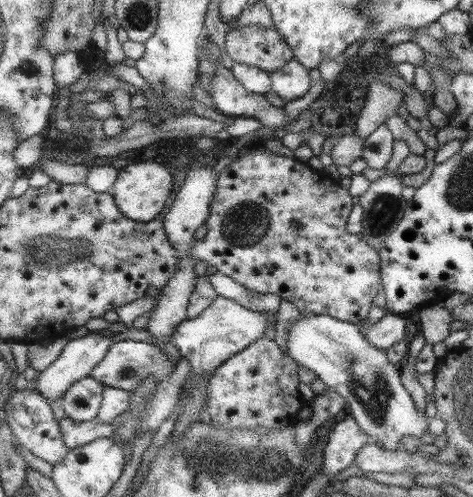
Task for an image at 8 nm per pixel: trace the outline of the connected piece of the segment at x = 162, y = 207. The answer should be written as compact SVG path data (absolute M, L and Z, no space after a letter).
M158 159L155 162L140 162L123 168L115 184L114 195L126 218L136 222L150 222L161 218L167 209L172 199L173 186L174 175Z

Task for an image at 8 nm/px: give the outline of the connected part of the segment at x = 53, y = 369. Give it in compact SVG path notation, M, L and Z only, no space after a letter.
M100 330L99 332L92 332L84 338L72 339L70 344L67 344L65 351L60 358L47 368L46 371L40 374L37 390L42 393L49 402L58 402L67 396L71 388L84 378L90 378L95 372L95 368L107 357L111 346L114 344L114 336L118 333L113 333L108 330Z

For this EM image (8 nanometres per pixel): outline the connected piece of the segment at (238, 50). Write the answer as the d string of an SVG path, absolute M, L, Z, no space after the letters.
M275 27L230 30L226 34L226 53L234 63L256 66L268 73L282 69L294 59L294 52Z

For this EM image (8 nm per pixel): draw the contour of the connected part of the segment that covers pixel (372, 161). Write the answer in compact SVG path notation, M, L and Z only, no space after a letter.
M386 123L379 124L368 138L365 138L364 153L360 159L368 163L368 168L380 170L388 166L392 158L393 142L392 132Z

